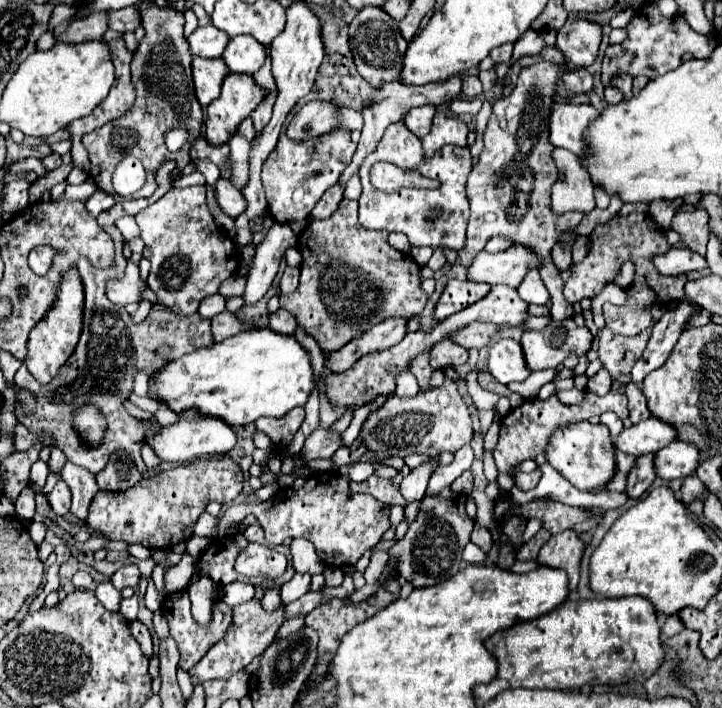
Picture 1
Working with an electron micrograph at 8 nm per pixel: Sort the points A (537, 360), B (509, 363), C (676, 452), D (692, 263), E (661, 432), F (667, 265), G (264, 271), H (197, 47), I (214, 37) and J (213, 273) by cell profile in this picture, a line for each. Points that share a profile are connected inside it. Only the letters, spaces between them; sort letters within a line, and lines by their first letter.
A
B
C
D F
E
G
H I
J

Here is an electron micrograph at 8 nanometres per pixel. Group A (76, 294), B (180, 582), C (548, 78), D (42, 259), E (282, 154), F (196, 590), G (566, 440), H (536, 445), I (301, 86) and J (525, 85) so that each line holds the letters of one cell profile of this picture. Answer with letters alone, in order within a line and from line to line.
A
B
C J
D
E
F
G
H
I

